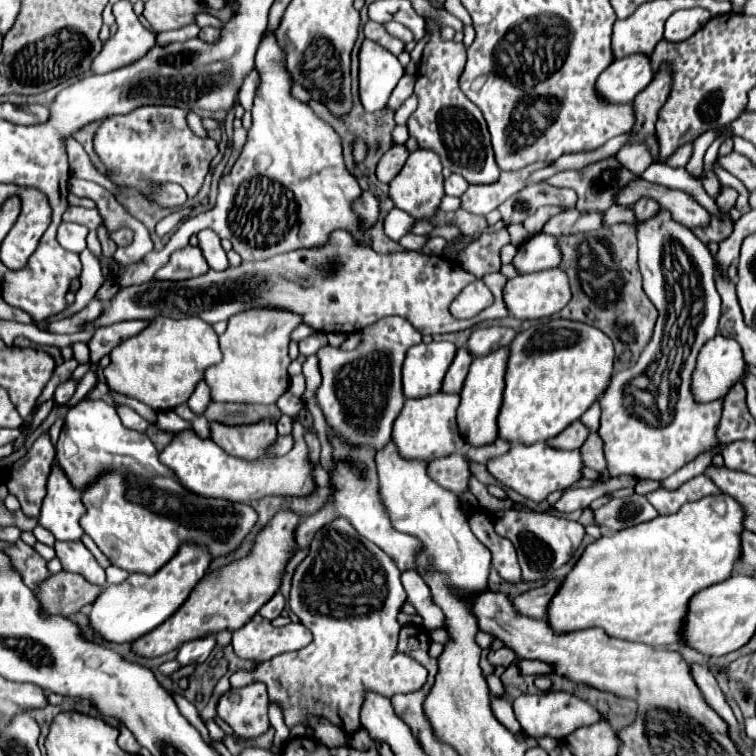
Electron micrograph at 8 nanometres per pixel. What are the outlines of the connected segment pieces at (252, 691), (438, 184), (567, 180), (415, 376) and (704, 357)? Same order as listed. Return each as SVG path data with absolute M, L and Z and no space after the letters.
M251 682L243 688L231 688L219 698L217 714L237 736L255 738L269 728L267 718L267 688L261 682Z
M417 148L415 152L409 154L403 170L395 176L395 180L389 184L389 196L395 202L399 210L405 210L413 218L429 218L437 212L441 198L445 196L443 192L443 174L441 174L441 160L437 154Z
M609 156L609 158L603 158L599 162L593 162L581 170L563 170L555 176L551 176L547 182L553 184L553 186L565 186L565 188L573 188L579 196L577 200L577 210L605 210L605 208L611 208L617 200L617 192L621 192L621 188L629 186L633 180L639 180L637 174L633 174L631 170L623 168L617 160L617 156Z
M431 342L411 346L403 362L405 398L423 398L441 390L443 376L455 358L455 344Z
M717 334L713 340L709 340L699 356L697 356L697 366L693 370L693 376L691 376L691 392L693 392L693 400L697 402L713 402L713 400L721 400L727 396L727 392L733 388L733 384L741 382L743 380L743 374L745 374L745 360L743 360L743 352L741 352L741 346L731 340L731 338L725 338L721 334Z

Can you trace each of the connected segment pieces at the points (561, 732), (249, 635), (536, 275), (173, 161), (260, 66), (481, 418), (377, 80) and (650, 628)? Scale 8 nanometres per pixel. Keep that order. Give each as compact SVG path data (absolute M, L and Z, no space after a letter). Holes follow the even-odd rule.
M539 692L539 694L523 694L519 698L513 700L513 712L521 724L521 730L525 736L537 738L537 736L553 736L557 740L563 740L567 734L571 734L573 730L577 730L579 726L587 726L593 722L603 720L601 714L587 704L585 700L565 694L565 692Z
M253 616L241 630L233 634L235 654L241 658L253 658L257 664L273 654L291 652L307 646L311 642L311 632L301 623L293 623L275 628L263 616Z
M553 268L553 270L541 270L541 272L533 272L533 274L515 276L505 284L503 300L505 300L505 306L507 306L509 314L517 320L547 318L547 316L559 312L561 308L565 308L567 302L571 300L567 274L561 272L559 268Z
M141 106L129 114L117 114L117 116L109 116L101 122L101 126L95 132L95 152L99 154L101 162L107 166L111 180L115 184L123 184L123 186L133 186L137 188L141 194L149 192L149 184L143 180L155 180L155 182L177 182L181 186L185 186L185 192L189 198L193 198L207 172L209 172L209 164L211 160L217 156L217 144L211 138L199 138L191 132L191 128L187 126L185 120L187 112L175 106Z
M265 32L257 54L255 54L255 68L259 72L261 84L257 86L255 92L255 102L253 102L253 126L247 132L247 142L241 150L241 156L237 158L235 166L231 168L229 174L225 174L219 180L219 194L217 194L217 204L201 212L197 216L187 218L181 228L171 236L167 246L159 252L149 252L141 262L135 262L131 266L123 266L117 276L119 286L131 286L131 284L141 284L147 282L155 276L155 272L169 260L171 252L183 248L189 238L205 228L211 228L219 234L219 238L227 238L233 244L233 250L243 258L243 262L257 262L271 258L275 254L281 254L285 250L295 250L295 248L311 248L311 246L321 246L327 242L329 232L343 228L351 232L359 242L363 242L363 234L359 232L359 220L351 212L351 202L361 194L361 188L353 174L345 168L343 162L343 148L341 148L341 138L339 134L331 128L331 124L323 122L307 104L299 102L293 94L293 76L285 72L285 52L281 52L281 46L277 44L275 32Z
M501 348L501 350L495 350L487 356L475 358L471 368L469 368L465 386L459 394L461 402L457 408L457 428L469 446L479 448L479 446L491 444L497 438L497 414L499 414L503 388L505 388L505 380L503 380L505 362L507 362L507 348ZM493 426L495 426L495 432L493 432Z
M363 40L363 46L359 50L359 98L367 112L379 112L385 108L389 94L393 92L403 74L405 74L403 66L389 50L385 50L373 40Z
M707 496L681 506L681 510L675 514L657 516L645 524L637 524L591 542L547 606L547 622L551 630L555 634L567 634L587 628L601 628L611 638L643 642L655 648L675 644L679 640L679 628L685 618L689 598L711 584L727 580L735 560L741 554L739 536L743 530L743 512L731 496L723 496L723 500L727 500L725 514L719 514L713 508L717 498Z

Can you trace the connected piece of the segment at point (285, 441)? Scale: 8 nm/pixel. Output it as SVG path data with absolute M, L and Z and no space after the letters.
M279 436L279 440L275 440L269 448L267 454L277 456L277 454L287 454L293 448L293 438L291 436Z

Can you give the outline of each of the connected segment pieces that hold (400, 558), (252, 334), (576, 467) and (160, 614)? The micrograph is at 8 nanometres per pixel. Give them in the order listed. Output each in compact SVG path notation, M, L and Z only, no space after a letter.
M329 434L329 440L335 448L335 462L337 462L337 472L331 476L331 482L333 482L333 496L329 498L327 506L321 508L317 514L313 516L307 516L301 520L301 524L297 526L297 552L299 550L305 550L309 548L311 540L313 540L313 534L323 528L325 524L329 524L331 520L343 516L347 518L355 530L365 536L367 540L375 542L379 548L383 548L399 566L399 570L417 570L415 566L415 554L417 550L421 548L419 540L409 536L409 534L403 534L403 532L397 532L391 528L385 512L383 512L383 506L379 502L379 480L377 480L377 468L375 468L375 462L373 462L373 456L375 452L373 450L367 450L367 448L349 448L349 446L343 446L343 442L337 442L337 438L333 438L333 434Z
M247 308L231 316L227 330L219 336L223 360L205 370L205 382L211 386L211 398L221 402L275 404L289 388L287 344L301 318L287 308Z
M541 442L541 444L531 444L529 448L525 448L523 444L511 444L511 450L503 456L497 456L497 458L489 460L487 468L499 482L503 482L505 486L513 488L521 496L525 496L525 498L539 504L551 492L567 490L573 484L577 484L583 478L585 464L581 460L579 450L561 452L557 448L551 448L547 442Z
M183 544L179 552L153 576L145 574L131 574L123 584L117 586L105 586L103 592L97 596L97 600L91 604L89 612L89 626L97 636L101 636L107 642L135 642L143 634L147 634L151 628L151 620L157 624L165 622L189 596L191 588L203 578L207 566L211 564L211 556L205 548Z

